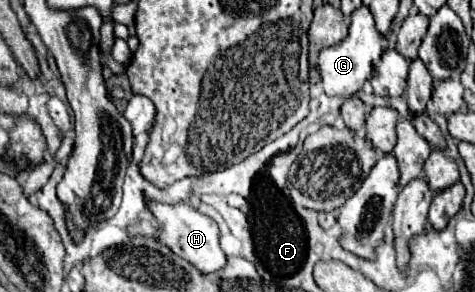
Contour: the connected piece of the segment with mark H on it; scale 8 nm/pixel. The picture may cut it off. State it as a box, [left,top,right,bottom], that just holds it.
[146,197,226,273]

